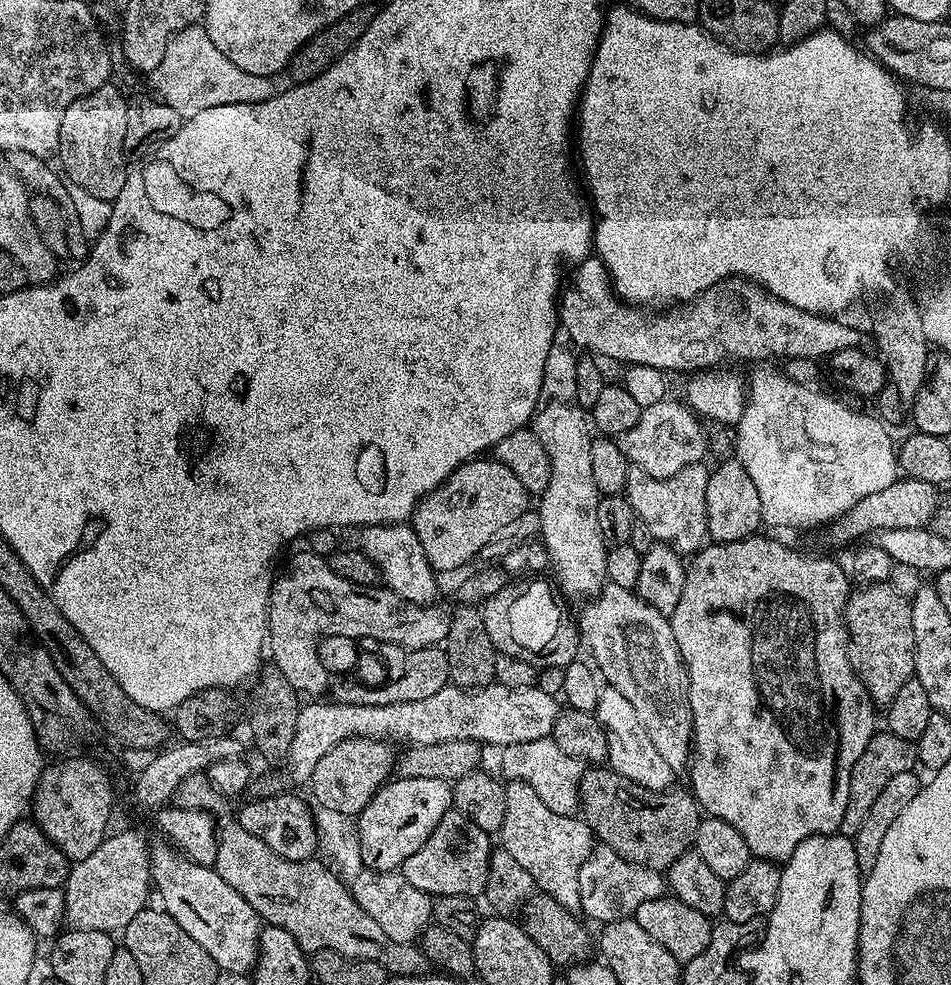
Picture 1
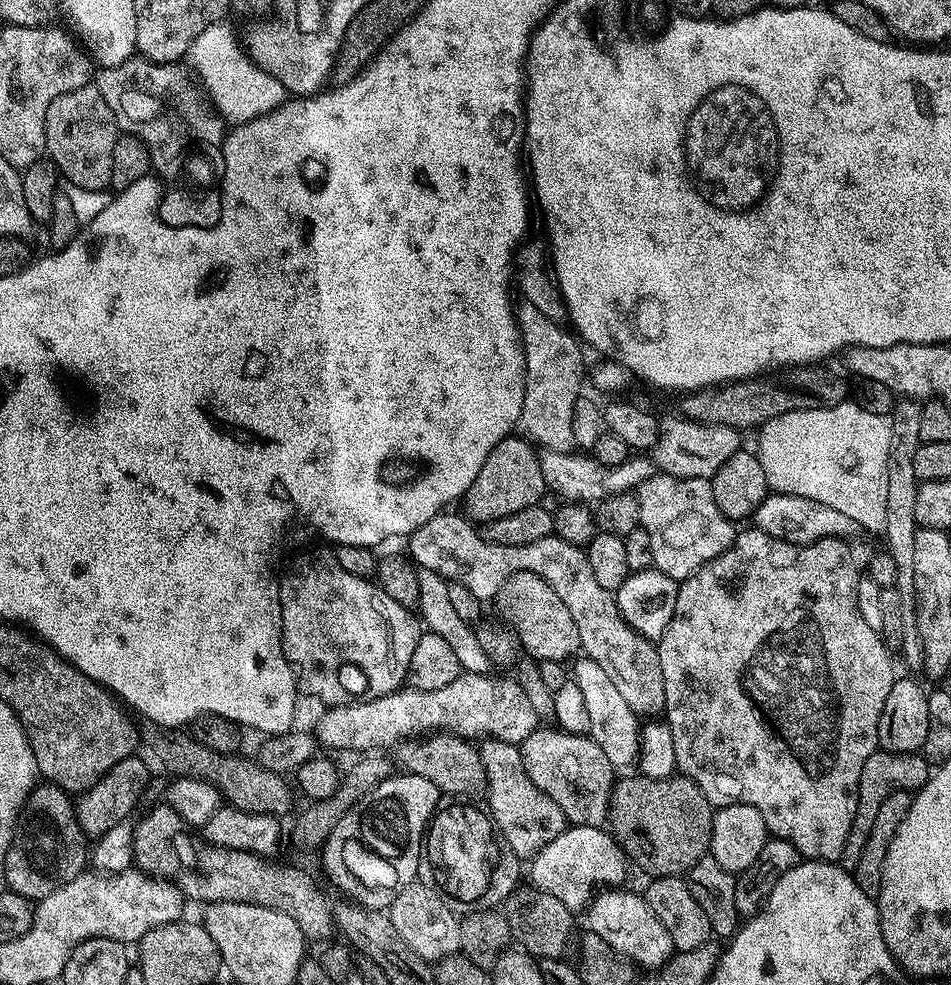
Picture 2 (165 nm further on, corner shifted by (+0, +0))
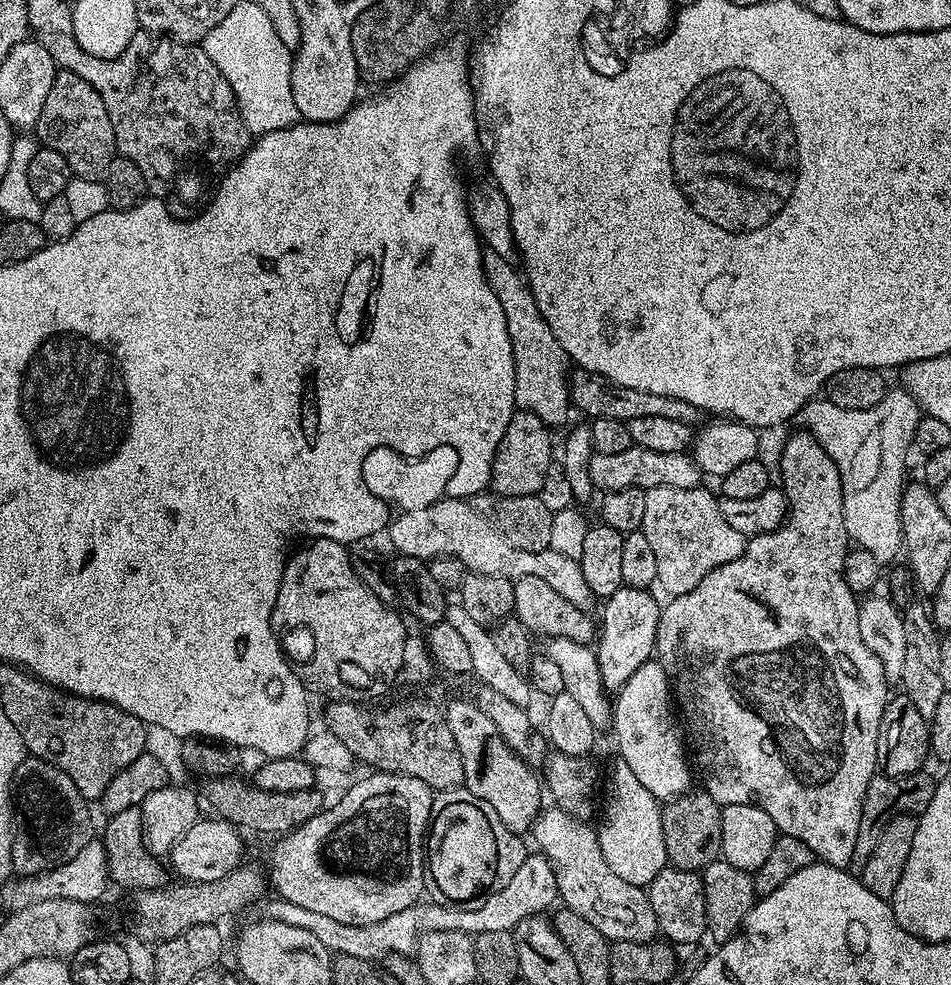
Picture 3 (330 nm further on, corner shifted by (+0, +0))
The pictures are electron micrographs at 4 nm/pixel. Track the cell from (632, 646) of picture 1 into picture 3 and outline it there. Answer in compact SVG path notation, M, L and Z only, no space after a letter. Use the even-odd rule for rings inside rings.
M441 498L436 501L436 508L424 508L424 512L412 512L412 516L399 516L387 525L386 536L392 539L395 550L401 556L413 556L425 562L437 557L451 556L464 565L469 573L478 575L504 576L515 582L520 576L533 576L550 582L553 590L558 590L562 598L579 608L591 609L594 597L590 586L586 586L586 578L582 578L579 560L566 558L566 554L547 548L541 552L518 550L510 545L504 548L506 538L500 540L480 540L480 544L472 544L472 514L475 507L464 498ZM488 548L492 548L492 556L488 556ZM500 548L500 552L496 552Z

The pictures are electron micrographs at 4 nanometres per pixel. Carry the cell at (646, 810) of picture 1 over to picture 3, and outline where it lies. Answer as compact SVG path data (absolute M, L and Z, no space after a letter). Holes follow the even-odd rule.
M689 790L676 797L663 809L662 830L666 838L668 864L687 872L700 872L720 855L722 842L721 804L710 793L703 790Z

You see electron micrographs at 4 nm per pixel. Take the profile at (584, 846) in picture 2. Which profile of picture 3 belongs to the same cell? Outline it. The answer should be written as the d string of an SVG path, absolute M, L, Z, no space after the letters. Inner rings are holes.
M543 854L535 855L525 855L522 866L518 866L518 874L514 874L514 878L510 878L510 882L506 882L506 886L502 886L502 890L498 890L498 894L484 897L475 906L445 906L424 902L425 904L421 903L419 906L413 906L406 910L398 910L398 914L390 914L390 918L382 918L382 922L374 922L373 924L347 924L346 922L334 922L334 918L329 918L326 914L314 914L314 910L306 910L306 906L298 906L289 900L272 898L272 901L269 899L263 905L263 908L265 907L263 915L270 920L286 922L288 926L302 926L302 930L310 930L310 934L314 934L314 938L318 938L318 942L322 942L322 946L326 946L329 952L337 956L354 954L354 958L362 958L363 960L371 960L373 962L389 956L391 952L397 952L400 956L411 957L415 953L416 947L420 944L422 930L424 932L460 931L469 934L494 930L512 932L516 924L525 920L527 916L543 913L545 910L548 910L544 908L550 907L554 902L557 903L556 871L552 869L552 863Z

